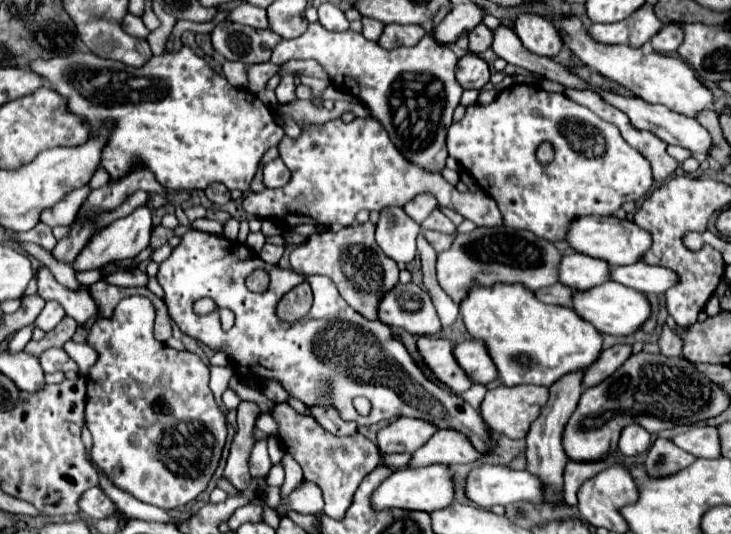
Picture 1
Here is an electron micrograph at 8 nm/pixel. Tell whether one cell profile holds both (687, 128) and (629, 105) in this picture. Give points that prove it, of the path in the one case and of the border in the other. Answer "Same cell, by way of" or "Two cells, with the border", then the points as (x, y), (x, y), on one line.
Same cell, by way of (658, 119)

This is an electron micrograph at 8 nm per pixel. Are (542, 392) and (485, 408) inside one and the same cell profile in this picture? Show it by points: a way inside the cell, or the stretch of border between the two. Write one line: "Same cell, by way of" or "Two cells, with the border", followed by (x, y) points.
Same cell, by way of (525, 396)

